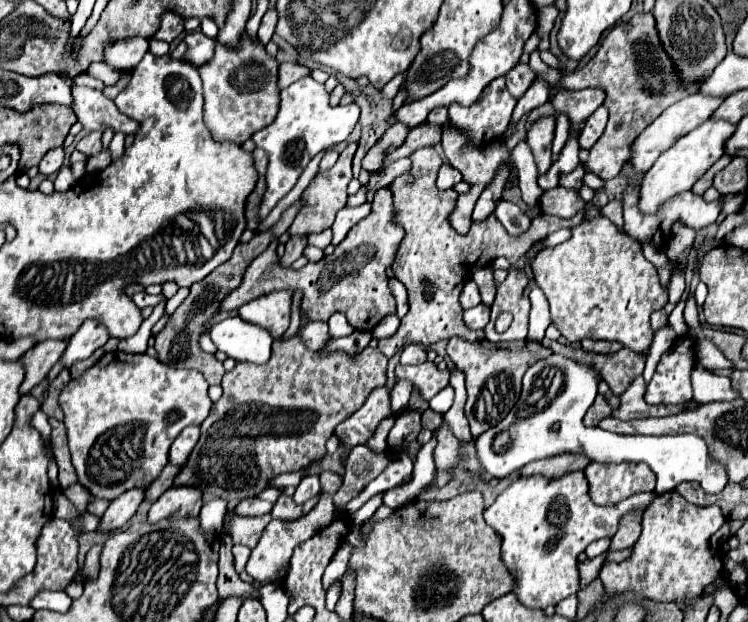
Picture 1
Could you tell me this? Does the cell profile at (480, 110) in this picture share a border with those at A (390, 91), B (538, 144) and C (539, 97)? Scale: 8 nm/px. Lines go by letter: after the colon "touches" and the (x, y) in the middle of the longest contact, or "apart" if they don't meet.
A: apart
B: apart
C: touches (512, 113)

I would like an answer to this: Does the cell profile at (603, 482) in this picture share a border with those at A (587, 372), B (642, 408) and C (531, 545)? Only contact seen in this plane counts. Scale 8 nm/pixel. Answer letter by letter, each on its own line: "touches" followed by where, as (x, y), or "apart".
A: touches (634, 462)
B: apart
C: touches (614, 503)

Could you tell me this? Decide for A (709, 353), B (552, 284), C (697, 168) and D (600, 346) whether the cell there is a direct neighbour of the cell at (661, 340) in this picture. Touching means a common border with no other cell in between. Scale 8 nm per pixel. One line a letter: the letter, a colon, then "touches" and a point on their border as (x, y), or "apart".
A: apart
B: touches (650, 344)
C: apart
D: apart

